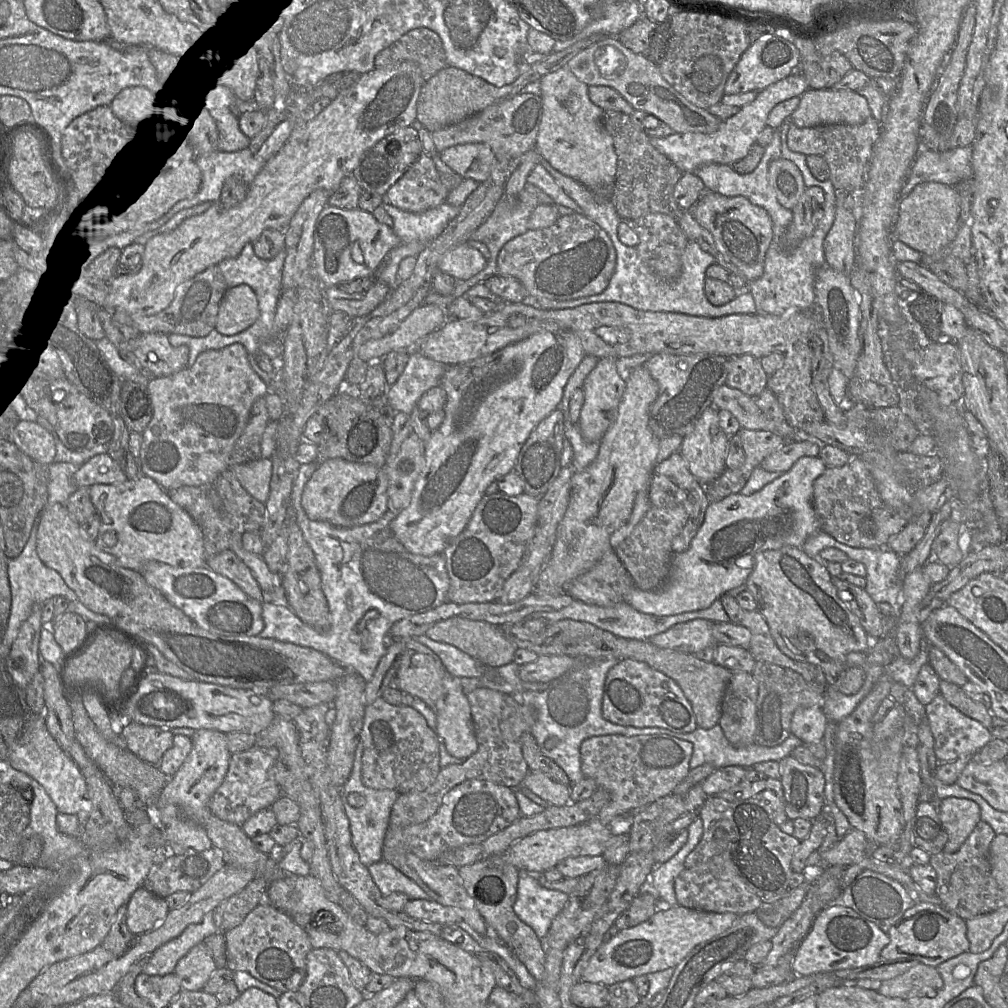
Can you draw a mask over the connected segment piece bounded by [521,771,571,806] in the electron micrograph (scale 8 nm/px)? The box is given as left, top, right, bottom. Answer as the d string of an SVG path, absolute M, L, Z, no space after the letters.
M529 771L521 785L548 802L549 805L564 806L571 802L570 787L555 782L542 772Z

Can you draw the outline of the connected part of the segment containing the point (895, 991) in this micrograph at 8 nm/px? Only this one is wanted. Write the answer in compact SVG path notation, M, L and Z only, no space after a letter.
M916 964L903 974L882 981L878 992L890 998L908 1000L912 997L934 997L943 987L943 980L936 967Z

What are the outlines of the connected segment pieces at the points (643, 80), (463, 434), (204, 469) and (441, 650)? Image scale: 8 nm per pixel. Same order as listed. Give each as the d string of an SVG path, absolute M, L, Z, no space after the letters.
M607 37L582 50L567 64L572 73L588 86L608 86L615 89L634 110L657 117L674 132L715 132L722 120L707 109L700 108L678 93L659 72L658 66L644 54L626 48L617 37Z
M549 331L539 332L532 336L510 344L499 351L475 360L447 365L440 386L447 393L447 401L444 407L445 418L440 427L432 431L430 439L424 443L425 466L415 482L410 504L400 511L391 523L391 530L398 541L412 554L430 557L443 553L449 542L458 536L468 524L477 504L484 496L486 488L498 478L513 471L515 462L524 443L534 428L555 409L559 408L565 385L585 356L579 337L571 331L553 333Z
M236 343L201 353L190 368L163 378L150 379L148 392L153 405L153 417L142 434L140 469L143 475L153 479L161 488L172 490L181 486L212 485L230 468L230 454L246 428L253 403L270 391L251 367L246 348Z
M425 635L413 638L436 654L448 673L456 679L481 678L484 667L488 667L450 644L434 641Z

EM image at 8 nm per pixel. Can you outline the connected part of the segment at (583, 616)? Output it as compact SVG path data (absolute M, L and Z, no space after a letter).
M573 600L570 605L558 611L539 611L531 614L526 619L534 618L543 619L548 624L565 619L586 622L597 628L608 631L615 636L625 639L634 639L641 641L648 641L649 639L667 631L669 628L678 623L688 622L695 619L705 619L714 623L730 622L729 617L725 612L720 600L715 600L712 605L707 609L694 612L686 612L672 616L654 616L650 614L644 614L632 608L626 602L620 602L612 607L602 607L597 605L586 604L578 600Z

